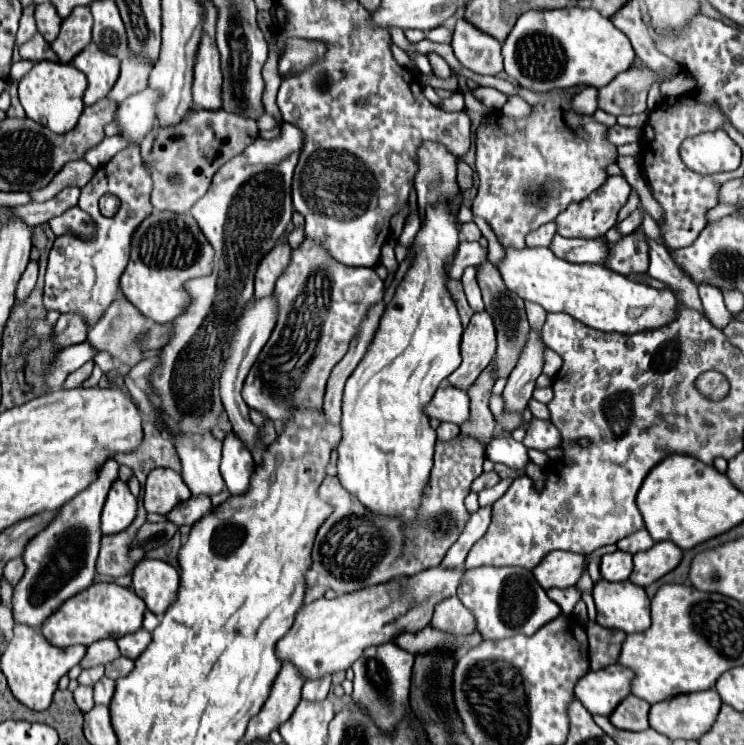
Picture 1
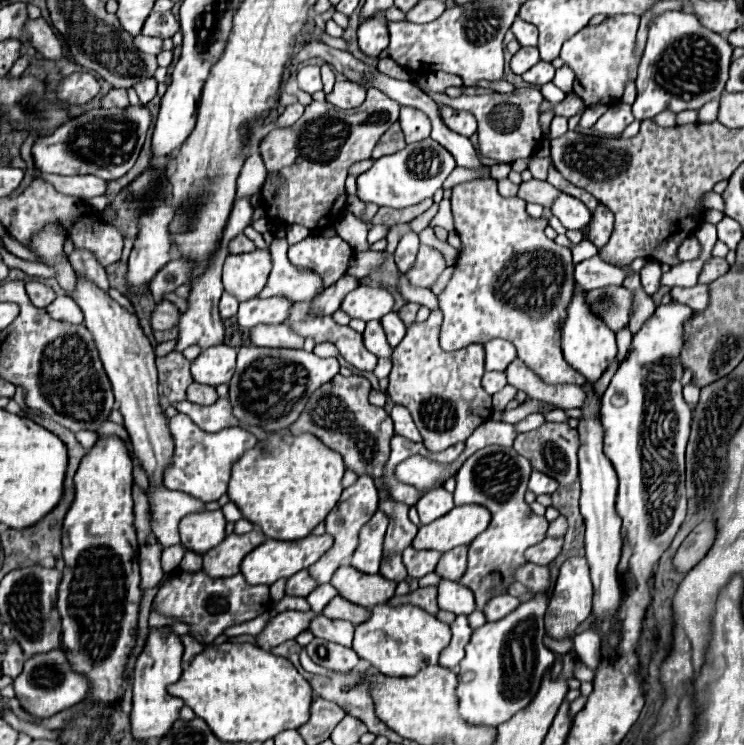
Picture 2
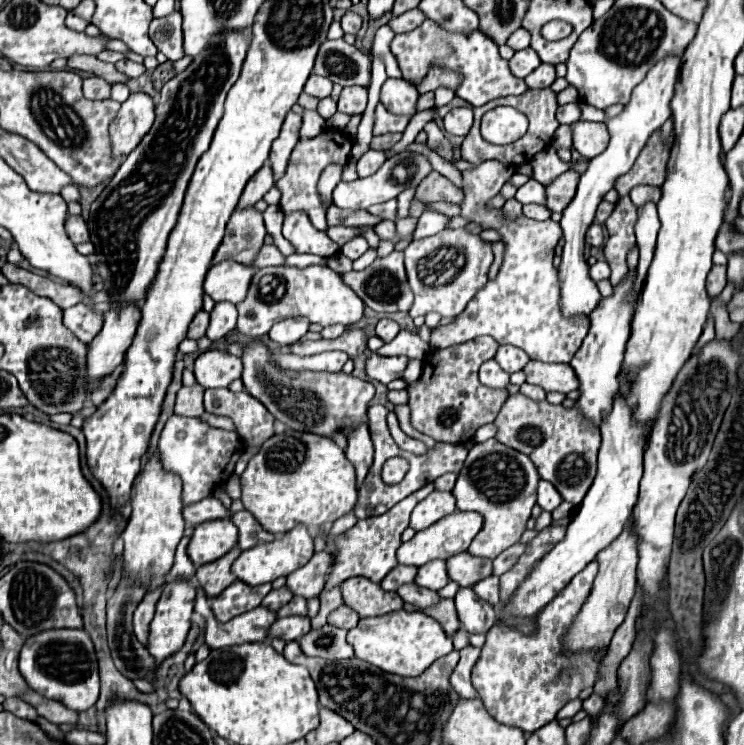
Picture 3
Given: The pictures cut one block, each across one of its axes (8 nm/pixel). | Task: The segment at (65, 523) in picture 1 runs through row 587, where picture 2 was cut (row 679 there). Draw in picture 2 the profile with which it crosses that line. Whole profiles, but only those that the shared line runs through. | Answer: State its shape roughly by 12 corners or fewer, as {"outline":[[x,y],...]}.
{"outline":[[64,650],[26,660],[14,690],[22,708],[48,718],[80,704],[88,678]]}

